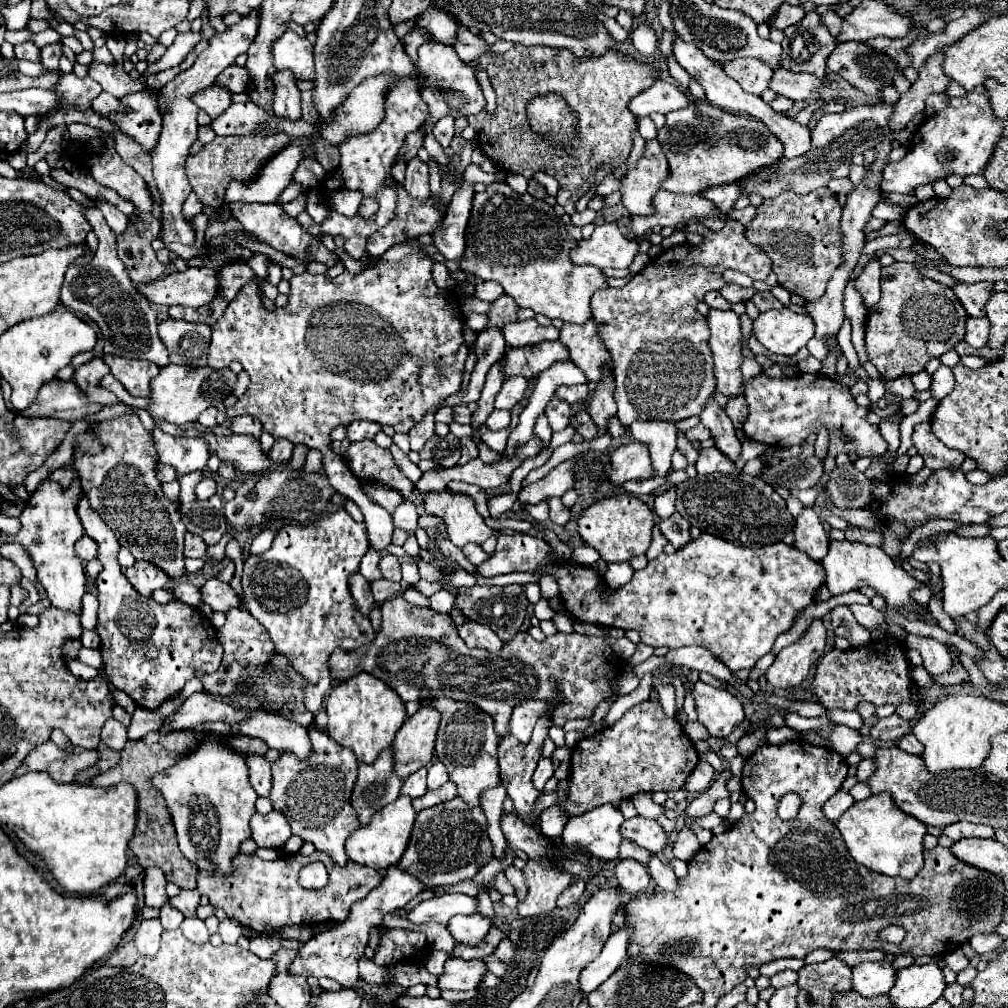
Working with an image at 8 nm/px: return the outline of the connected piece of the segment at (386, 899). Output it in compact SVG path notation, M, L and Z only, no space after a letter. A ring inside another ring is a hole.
M391 865L387 869L387 875L383 877L383 883L371 891L371 895L367 895L365 899L353 903L349 917L335 929L317 933L313 939L309 939L307 943L303 943L297 949L297 957L291 961L291 967L287 967L291 971L291 975L301 975L301 977L331 977L337 979L343 987L353 987L359 981L359 971L357 971L357 959L363 955L363 949L367 945L369 939L369 929L373 925L381 925L383 915L405 907L413 897L417 897L419 893L423 893L423 885L419 885L417 879L411 879L411 875L407 875L405 871L401 871L399 865Z

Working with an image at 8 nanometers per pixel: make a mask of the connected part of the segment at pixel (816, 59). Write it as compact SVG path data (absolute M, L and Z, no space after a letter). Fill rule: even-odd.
M809 11L797 25L785 29L785 41L789 51L783 51L783 67L789 71L813 73L819 79L827 75L825 61L835 49L835 39L821 21L821 15Z

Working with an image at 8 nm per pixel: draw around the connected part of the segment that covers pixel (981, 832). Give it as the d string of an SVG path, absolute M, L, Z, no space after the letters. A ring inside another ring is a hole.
M959 821L953 825L947 825L943 829L943 833L953 839L959 841L963 837L983 837L983 839L993 839L995 837L995 829L989 825L975 825L975 823L967 823L967 821Z

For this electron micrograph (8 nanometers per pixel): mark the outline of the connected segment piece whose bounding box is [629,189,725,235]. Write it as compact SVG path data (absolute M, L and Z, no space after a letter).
M659 191L653 199L655 215L651 217L631 217L631 231L635 235L643 235L647 229L653 227L673 227L681 229L681 225L687 225L691 219L715 219L725 217L715 203L709 199L703 199L701 195L675 195L669 191Z

